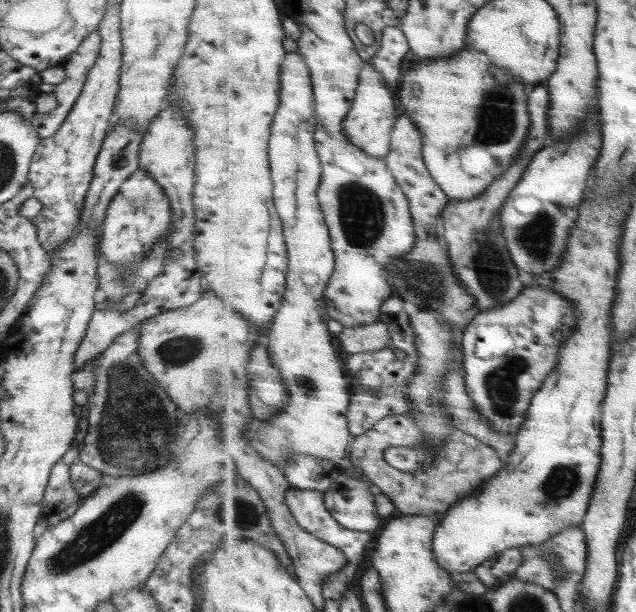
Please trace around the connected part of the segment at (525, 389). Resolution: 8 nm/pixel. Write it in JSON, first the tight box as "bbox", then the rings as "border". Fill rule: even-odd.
{"bbox":[464,286,579,437],"border":[[[526,286],[525,291],[512,303],[495,309],[480,311],[476,315],[476,323],[478,328],[482,325],[504,325],[504,327],[508,327],[516,340],[517,346],[514,351],[502,357],[494,357],[488,360],[479,358],[477,344],[468,343],[468,345],[464,345],[466,357],[470,357],[470,361],[466,361],[466,371],[470,373],[470,397],[477,403],[477,409],[480,409],[481,414],[492,422],[492,426],[500,434],[512,434],[516,437],[528,420],[529,409],[533,404],[534,397],[544,388],[550,374],[558,368],[558,356],[560,356],[562,346],[579,330],[578,309],[570,298],[559,294],[556,290],[544,286]]]}

